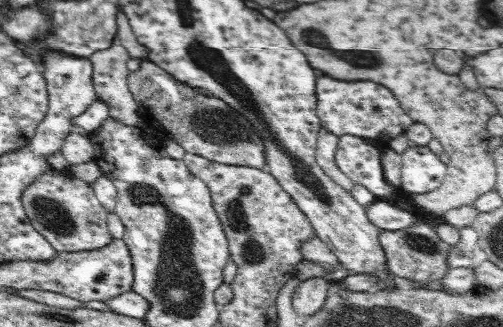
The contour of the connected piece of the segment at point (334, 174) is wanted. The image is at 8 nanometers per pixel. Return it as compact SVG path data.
M321 128L316 144L316 163L333 182L350 192L355 185L347 174L340 171L335 162L338 140L339 137L332 135L327 129Z

